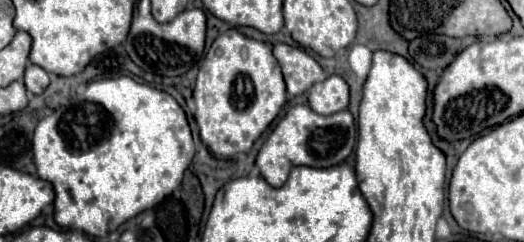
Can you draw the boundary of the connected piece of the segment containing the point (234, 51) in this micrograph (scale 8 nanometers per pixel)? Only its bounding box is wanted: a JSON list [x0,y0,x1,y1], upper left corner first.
[193,28,287,158]

